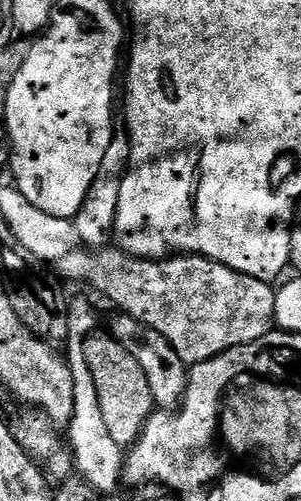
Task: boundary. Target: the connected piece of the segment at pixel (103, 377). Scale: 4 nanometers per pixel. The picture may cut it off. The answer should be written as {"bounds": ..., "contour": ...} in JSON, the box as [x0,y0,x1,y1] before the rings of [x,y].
{"bounds":[85,331,156,447],"contour":[[[96,331],[85,339],[85,360],[93,375],[106,430],[113,435],[115,444],[130,447],[142,433],[143,425],[151,417],[156,404],[149,391],[149,379],[145,379],[145,371],[141,371],[141,363],[137,363],[137,359],[129,355],[114,337],[103,333]]]}

